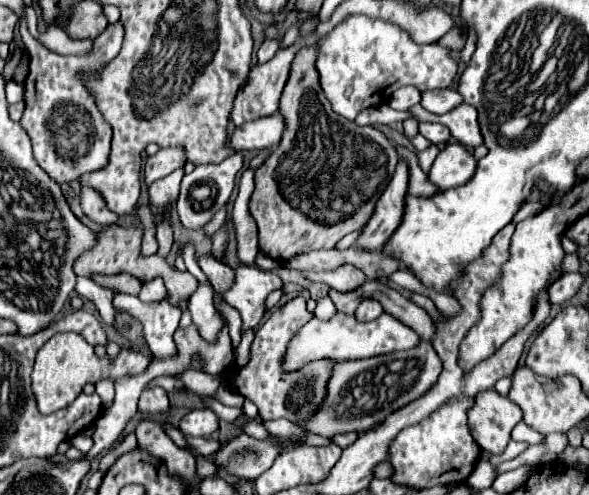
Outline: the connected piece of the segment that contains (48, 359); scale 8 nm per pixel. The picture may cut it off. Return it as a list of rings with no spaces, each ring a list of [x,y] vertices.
[[[76,332],[56,334],[38,350],[34,372],[32,372],[32,390],[36,394],[38,410],[42,414],[50,414],[60,408],[66,408],[82,392],[84,384],[88,384],[88,382],[96,384],[100,378],[116,380],[120,376],[140,374],[142,370],[146,370],[148,364],[150,364],[148,358],[132,352],[130,348],[122,348],[118,358],[110,362],[108,356],[98,358],[94,354],[94,346],[90,346],[80,334],[76,334]]]

